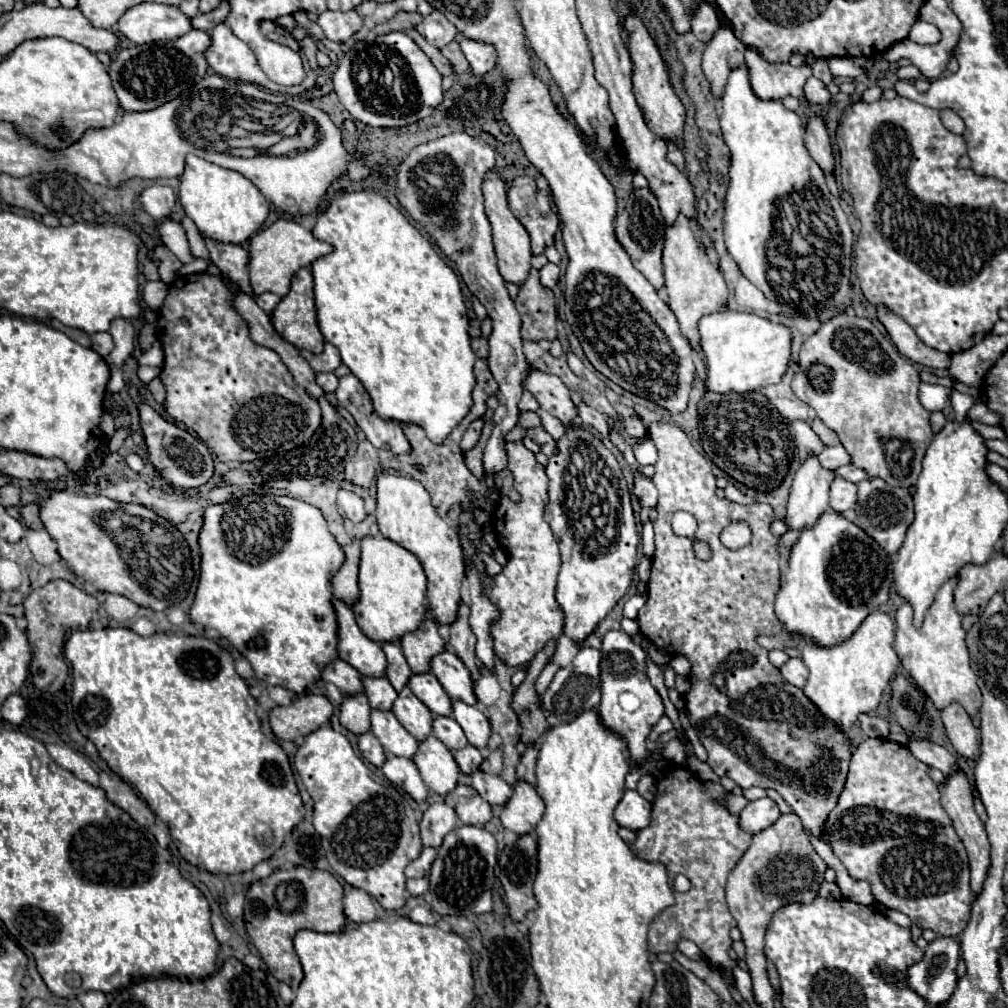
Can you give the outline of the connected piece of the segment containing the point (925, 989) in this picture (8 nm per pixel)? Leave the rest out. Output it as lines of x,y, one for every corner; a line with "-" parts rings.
935,938
921,962
909,968
909,986
923,996
929,1006
947,1002
957,986
957,962
961,950
957,938

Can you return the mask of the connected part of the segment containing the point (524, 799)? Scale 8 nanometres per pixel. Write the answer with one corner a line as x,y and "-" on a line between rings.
519,780
513,786
513,790
515,790
513,798
505,804
501,812
501,822
505,828
523,836
535,830
537,822
543,818
545,804
541,802
541,796
537,794
535,786
529,782

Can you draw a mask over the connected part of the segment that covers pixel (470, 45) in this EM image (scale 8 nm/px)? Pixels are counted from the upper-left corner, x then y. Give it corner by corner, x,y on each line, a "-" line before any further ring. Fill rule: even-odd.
457,36
457,40
459,40
461,50
463,50
465,58
469,60
471,70
475,74
487,74
489,70
495,68
497,52
491,44
477,42
477,40
471,40
471,38
465,38
465,36

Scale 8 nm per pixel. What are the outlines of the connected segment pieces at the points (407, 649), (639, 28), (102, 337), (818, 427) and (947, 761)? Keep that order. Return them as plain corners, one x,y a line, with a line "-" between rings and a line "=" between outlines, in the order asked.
425,620
423,626
401,638
401,648
415,674
425,674
431,670
431,658
445,652
445,640
437,632
433,620
=
629,16
623,24
625,24
625,30
629,32
629,54
631,54
631,60
633,60
633,66
635,66
633,88
635,88
639,108
643,110
645,122
655,134
661,134
661,138
665,138
665,142
677,140
677,144
681,146
683,124
685,124
685,106
671,86
667,66
665,66
653,38
649,36
647,28
643,26
643,22
637,16
=
109,332
93,334
91,340
93,340
93,346
91,346
91,348
93,348
97,354
101,354
103,358
107,358
107,356
111,354
111,350
113,350
113,338
111,338
=
815,418
815,420
811,422
811,426
813,426
813,432
821,438
821,442
823,442
825,446
837,446
837,444
839,444
837,434
835,434
831,428
827,428
819,418
=
909,742
907,748
911,750
911,754
915,758
919,758
921,762
933,766
933,768
939,768
943,774
953,774
955,768
959,768
957,764
957,758
945,748
945,746
939,746
935,742

